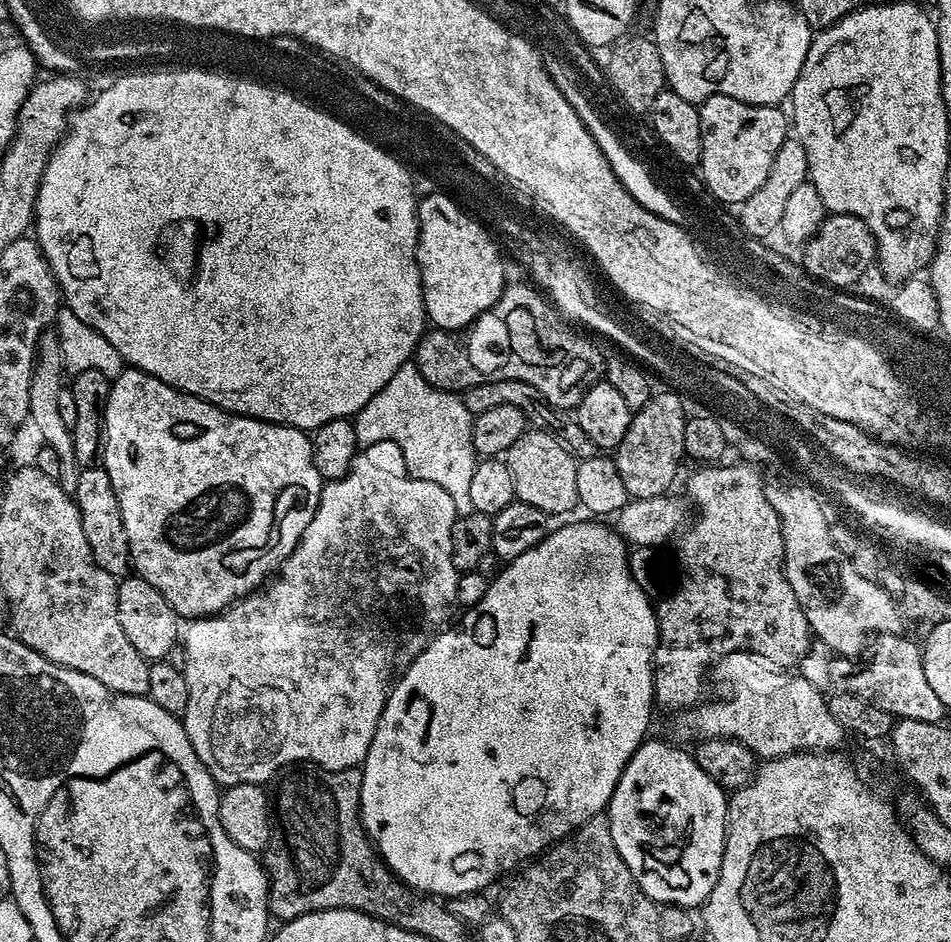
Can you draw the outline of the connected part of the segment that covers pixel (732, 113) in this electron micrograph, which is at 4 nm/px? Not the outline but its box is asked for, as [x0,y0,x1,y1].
[698,96,790,206]

